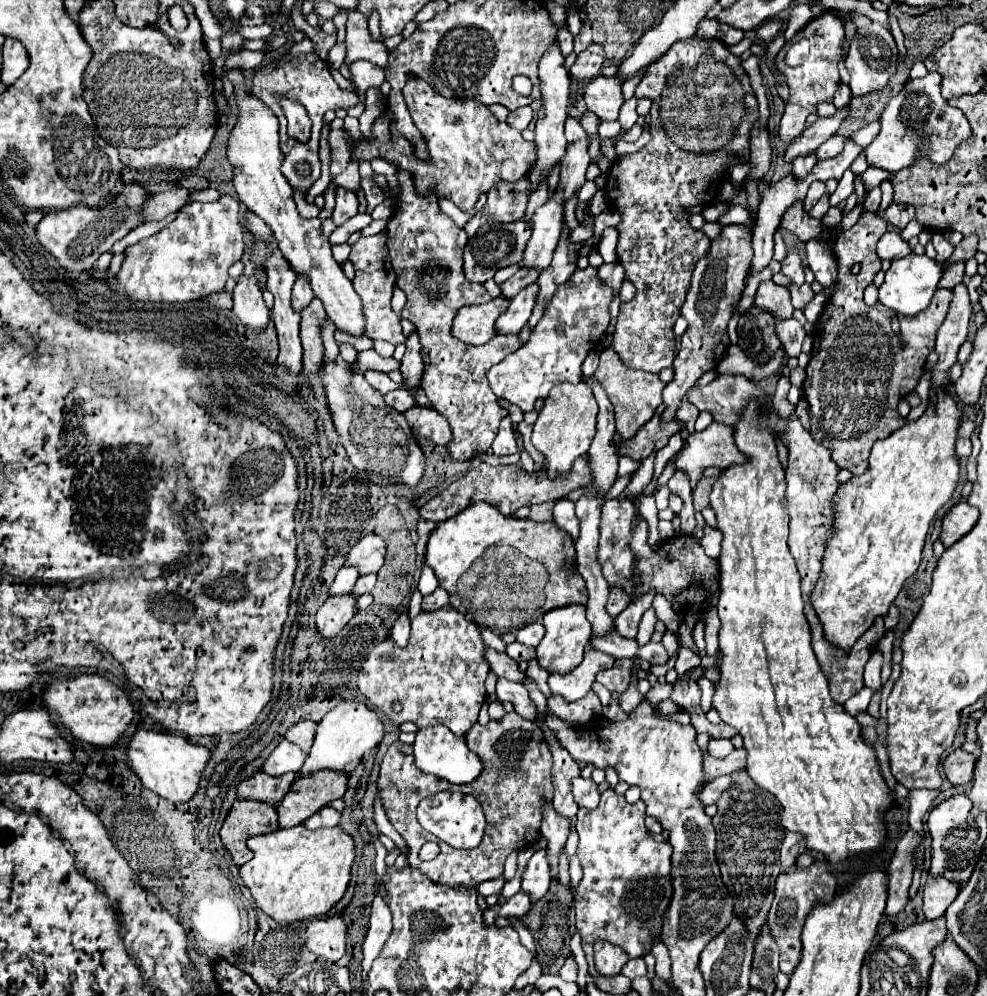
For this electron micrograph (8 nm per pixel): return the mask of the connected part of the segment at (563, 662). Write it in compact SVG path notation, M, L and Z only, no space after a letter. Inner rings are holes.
M567 605L567 607L557 607L555 611L545 613L543 625L547 629L545 637L537 645L537 661L543 669L549 673L569 673L575 665L581 663L581 657L585 653L585 647L593 635L591 625L585 617L585 605Z

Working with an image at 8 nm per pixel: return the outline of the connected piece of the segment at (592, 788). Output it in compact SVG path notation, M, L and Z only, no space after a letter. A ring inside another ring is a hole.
M575 777L573 779L573 795L579 807L585 809L595 809L599 805L599 789L597 783L593 779L583 779L583 777Z

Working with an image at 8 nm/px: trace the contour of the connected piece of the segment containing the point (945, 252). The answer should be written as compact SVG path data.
M933 233L931 241L933 241L935 249L937 249L937 261L945 263L951 257L951 253L953 253L953 245L941 233Z

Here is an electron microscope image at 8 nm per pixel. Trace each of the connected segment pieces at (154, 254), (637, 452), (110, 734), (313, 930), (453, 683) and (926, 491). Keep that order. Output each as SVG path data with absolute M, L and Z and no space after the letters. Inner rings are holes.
M221 195L215 203L187 203L163 231L127 247L127 257L117 273L127 295L135 301L183 303L221 291L229 279L229 267L245 251L239 201Z
M655 413L653 419L633 439L621 441L617 445L617 451L619 451L619 455L629 455L631 459L641 461L641 459L649 457L649 453L665 447L669 437L679 433L683 427L685 427L685 423L679 419L661 423L661 413Z
M79 675L75 679L59 679L43 693L45 707L61 721L71 733L95 747L115 747L133 721L133 705L129 697L109 679L101 675Z
M339 915L313 919L307 927L307 947L325 961L339 961L347 947L347 925Z
M445 605L437 611L421 611L411 621L411 637L407 647L397 647L391 637L385 637L369 651L365 665L359 671L357 685L375 709L389 715L393 725L401 725L405 721L417 723L419 729L431 725L447 725L455 735L465 735L477 723L479 709L487 699L485 679L489 673L489 663L485 661L485 649L487 645L481 639L479 627L451 605ZM395 701L401 703L399 713L393 711Z
M939 391L937 395L939 395L939 403L935 407L927 405L927 411L923 413L923 417L919 417L913 423L905 423L905 427L897 429L887 439L877 441L873 445L873 449L871 449L867 471L863 475L859 475L859 477L851 477L847 483L841 483L839 489L837 489L837 497L833 499L833 535L827 539L827 545L825 545L825 553L823 553L823 559L821 559L821 573L819 573L817 585L813 587L813 593L811 593L811 607L815 609L815 613L817 613L817 617L819 617L821 625L823 625L825 639L833 647L839 647L843 651L849 651L853 643L871 627L877 617L885 617L887 615L889 605L895 601L895 597L901 591L905 579L909 579L917 571L917 567L919 567L921 549L923 549L923 543L925 543L925 535L927 535L929 523L933 521L937 511L951 499L951 495L953 495L953 491L957 487L959 463L957 463L957 457L955 457L955 439L957 439L957 429L959 429L959 419L961 419L961 407L959 407L959 403L947 391Z

